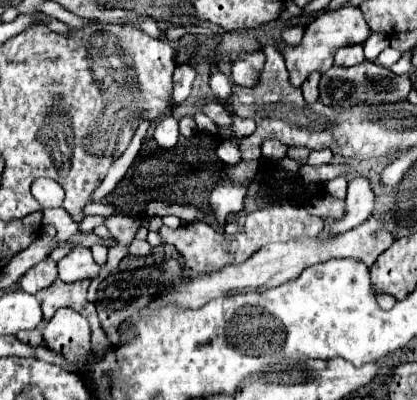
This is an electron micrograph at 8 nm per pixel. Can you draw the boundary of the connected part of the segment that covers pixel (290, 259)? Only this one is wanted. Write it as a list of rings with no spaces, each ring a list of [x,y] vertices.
[[[375,211],[375,213],[371,213],[371,217],[367,221],[363,221],[363,225],[357,225],[355,229],[349,229],[347,233],[341,233],[341,235],[301,237],[299,241],[265,245],[251,259],[247,259],[243,265],[227,265],[225,269],[219,269],[219,271],[209,273],[209,275],[187,271],[187,277],[191,277],[191,279],[185,287],[171,289],[171,291],[163,293],[147,309],[155,309],[155,307],[161,307],[165,303],[177,303],[181,307],[195,309],[195,307],[201,307],[215,297],[229,295],[229,293],[249,293],[249,291],[261,293],[261,291],[267,291],[271,287],[279,287],[287,281],[297,279],[299,273],[303,273],[303,269],[307,269],[315,263],[327,261],[327,259],[347,259],[349,257],[355,261],[363,261],[367,267],[371,267],[377,261],[377,257],[395,241],[393,233],[385,229],[385,215],[387,213]]]

